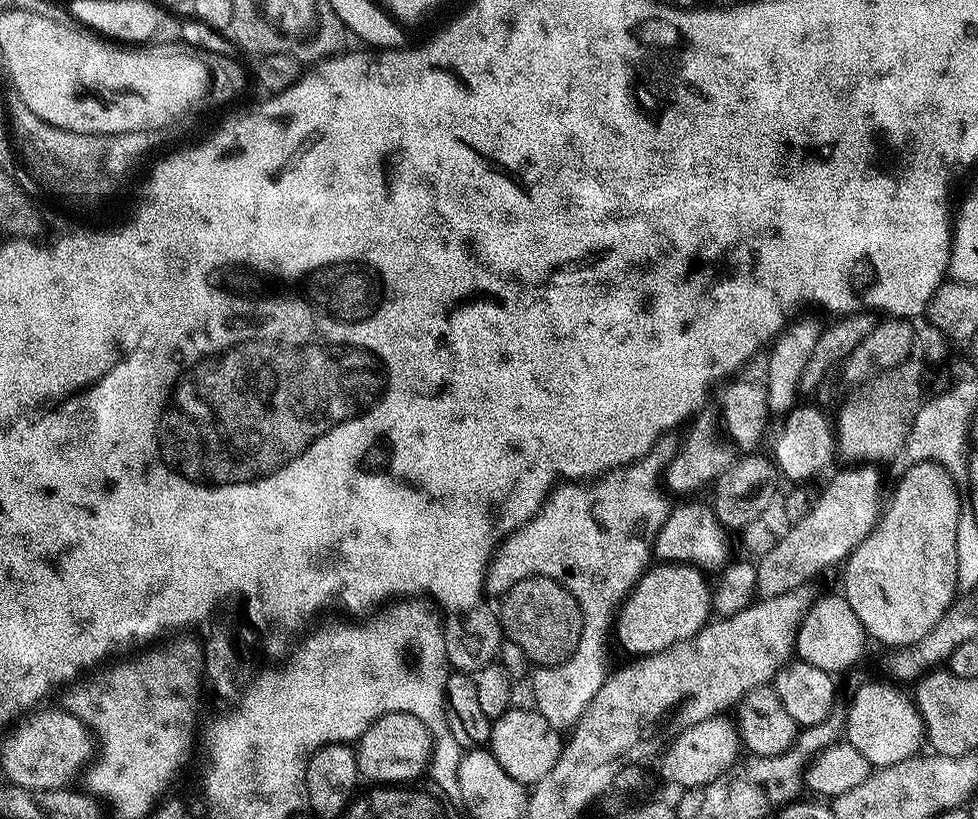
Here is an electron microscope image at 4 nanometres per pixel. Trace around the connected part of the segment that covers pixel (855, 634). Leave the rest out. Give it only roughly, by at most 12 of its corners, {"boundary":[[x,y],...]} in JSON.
{"boundary":[[843,595],[817,599],[795,655],[833,674],[870,644]]}

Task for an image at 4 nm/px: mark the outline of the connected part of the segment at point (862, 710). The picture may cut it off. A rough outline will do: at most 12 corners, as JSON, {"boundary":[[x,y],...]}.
{"boundary":[[864,686],[846,740],[877,769],[921,751],[911,695]]}

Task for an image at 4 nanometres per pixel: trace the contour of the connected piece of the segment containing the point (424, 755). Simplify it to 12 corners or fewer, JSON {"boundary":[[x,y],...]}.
{"boundary":[[387,712],[355,741],[356,771],[400,786],[429,767],[434,738]]}

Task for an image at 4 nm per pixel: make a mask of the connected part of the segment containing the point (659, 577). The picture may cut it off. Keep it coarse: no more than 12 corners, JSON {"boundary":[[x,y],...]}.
{"boundary":[[700,570],[645,571],[614,620],[633,657],[666,650],[709,623]]}

